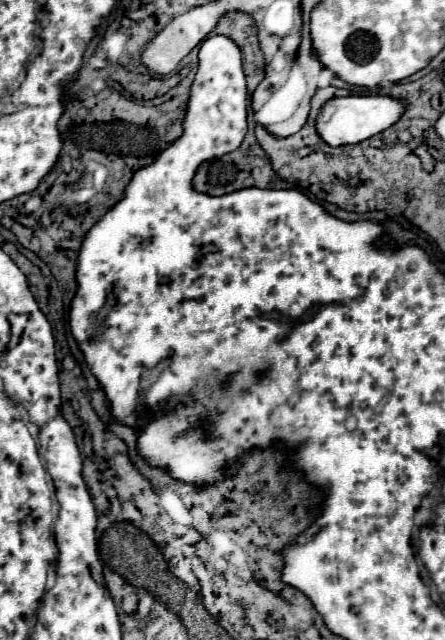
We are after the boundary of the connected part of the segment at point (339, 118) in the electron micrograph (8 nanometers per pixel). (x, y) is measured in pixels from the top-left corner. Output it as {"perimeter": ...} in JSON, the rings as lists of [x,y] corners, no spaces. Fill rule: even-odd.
{"perimeter":[[[349,95],[349,97],[339,97],[339,99],[331,99],[323,105],[319,117],[317,117],[317,133],[321,135],[321,139],[333,147],[339,145],[353,145],[353,143],[361,143],[385,129],[389,129],[391,125],[395,125],[401,115],[405,113],[407,103],[403,99],[397,97],[389,97],[389,95]]]}

